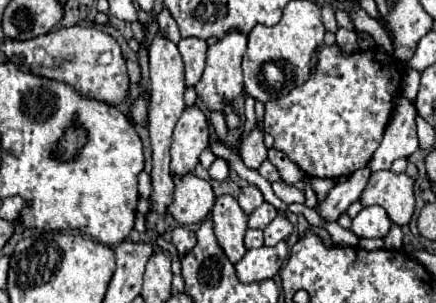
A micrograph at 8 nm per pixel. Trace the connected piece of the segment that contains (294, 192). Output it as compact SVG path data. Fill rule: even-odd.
M275 181L271 187L273 187L273 193L285 203L303 203L305 201L305 195L299 189L289 187L283 181Z

